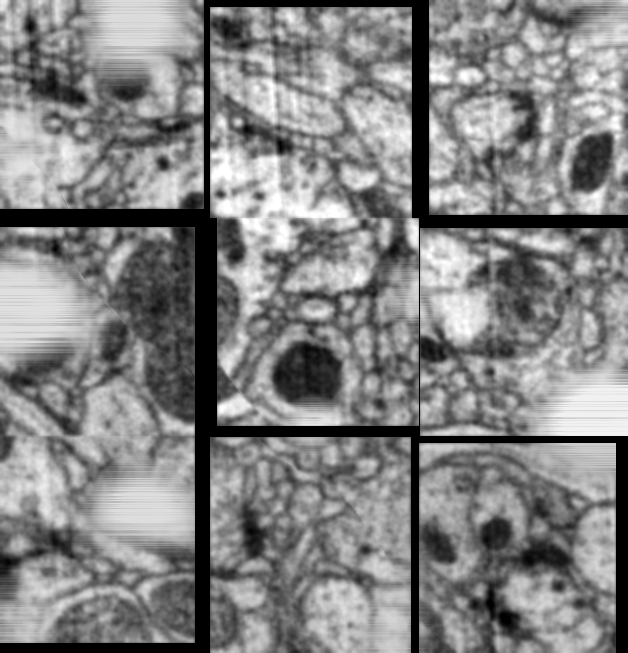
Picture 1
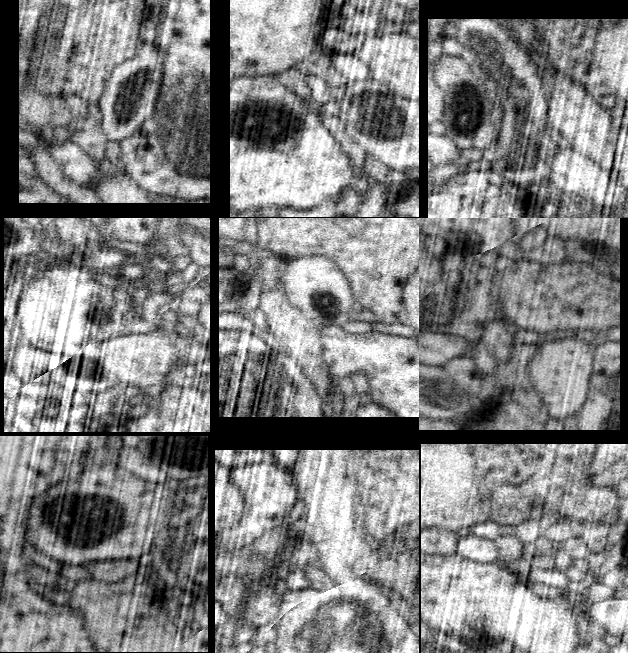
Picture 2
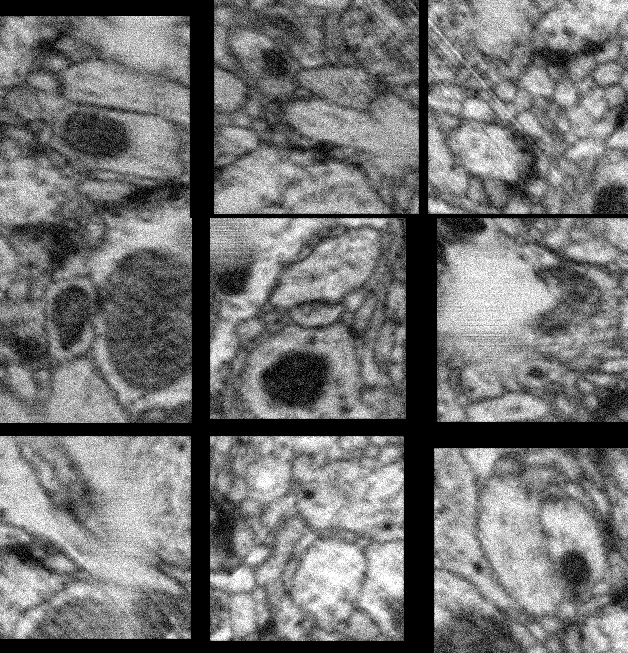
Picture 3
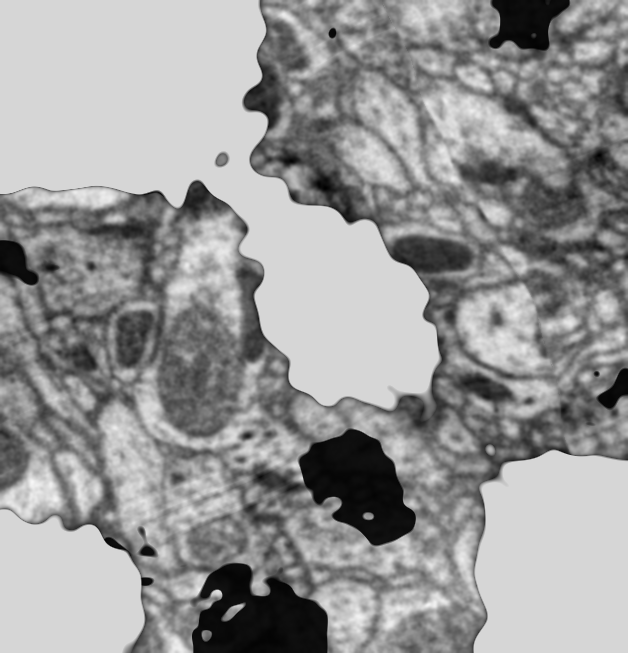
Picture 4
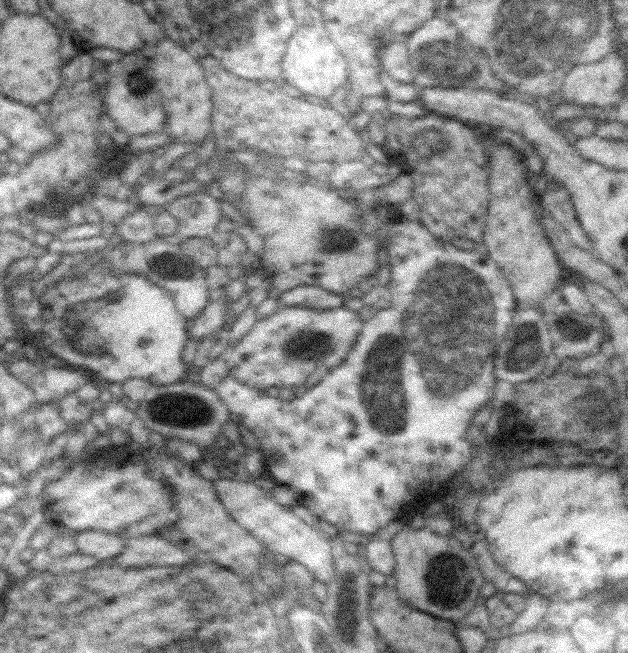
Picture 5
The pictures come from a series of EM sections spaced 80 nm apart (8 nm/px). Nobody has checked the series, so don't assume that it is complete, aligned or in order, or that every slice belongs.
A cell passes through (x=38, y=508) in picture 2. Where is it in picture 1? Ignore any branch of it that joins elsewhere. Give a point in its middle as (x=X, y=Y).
(x=350, y=262)

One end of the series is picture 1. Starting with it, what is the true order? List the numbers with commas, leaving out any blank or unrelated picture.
1, 3, 5, 4, 2

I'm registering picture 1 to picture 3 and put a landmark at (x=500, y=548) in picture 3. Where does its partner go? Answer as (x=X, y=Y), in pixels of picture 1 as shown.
(x=430, y=529)

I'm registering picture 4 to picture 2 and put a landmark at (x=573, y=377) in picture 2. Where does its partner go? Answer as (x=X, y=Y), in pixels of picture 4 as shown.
(x=360, y=619)

